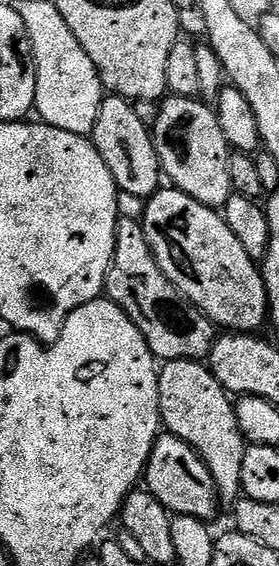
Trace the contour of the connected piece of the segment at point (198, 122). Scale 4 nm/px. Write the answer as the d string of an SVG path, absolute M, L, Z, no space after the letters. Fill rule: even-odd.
M175 95L166 98L157 108L157 120L151 125L151 134L164 178L178 191L187 193L187 197L195 197L195 201L214 209L221 209L234 195L229 165L231 148L223 137L223 129L219 129L217 112L210 104L197 97L188 99Z

